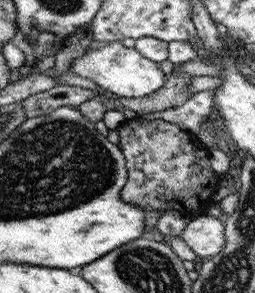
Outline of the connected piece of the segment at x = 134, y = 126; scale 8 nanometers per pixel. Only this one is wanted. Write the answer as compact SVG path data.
M140 115L125 120L116 130L128 169L128 181L122 189L123 201L139 205L145 213L157 211L160 216L174 209L190 220L197 217L197 211L208 207L220 185L220 175L212 171L210 157L194 132L184 131L183 127L162 118L146 120Z

